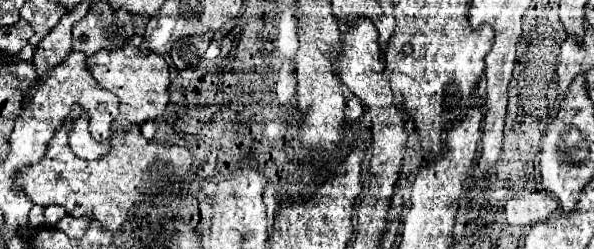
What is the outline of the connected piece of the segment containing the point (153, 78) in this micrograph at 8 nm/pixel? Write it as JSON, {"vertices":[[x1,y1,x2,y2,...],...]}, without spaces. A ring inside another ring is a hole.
{"vertices":[[135,36,131,42,125,44,125,48,109,52,109,50,99,50,97,54,87,58,89,70,97,84,109,92,113,92,119,98,119,116,111,124,111,130,127,130,127,126,141,126,147,120,155,120,161,116,167,108,169,96,167,96,167,86,169,86,169,68,163,56,159,54,149,54,141,56,139,52,139,36]]}

